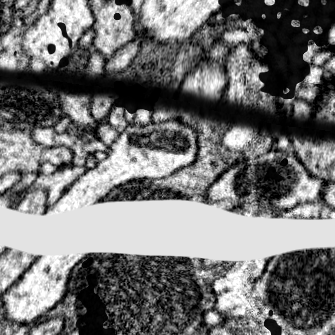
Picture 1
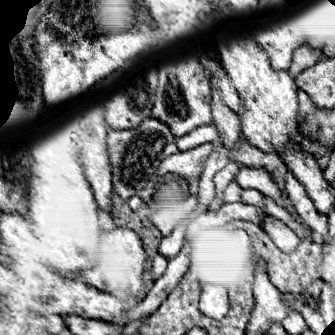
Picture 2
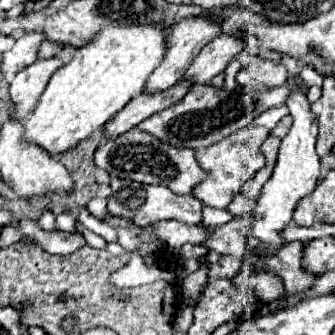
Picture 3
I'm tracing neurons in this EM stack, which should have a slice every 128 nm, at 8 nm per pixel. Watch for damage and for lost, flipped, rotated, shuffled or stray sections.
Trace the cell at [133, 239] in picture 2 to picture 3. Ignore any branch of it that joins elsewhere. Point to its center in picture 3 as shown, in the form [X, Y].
[27, 167]

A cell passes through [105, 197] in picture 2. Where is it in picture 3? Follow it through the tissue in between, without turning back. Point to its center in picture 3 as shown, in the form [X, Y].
[146, 105]

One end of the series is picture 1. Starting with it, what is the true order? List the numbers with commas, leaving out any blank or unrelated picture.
1, 3, 2

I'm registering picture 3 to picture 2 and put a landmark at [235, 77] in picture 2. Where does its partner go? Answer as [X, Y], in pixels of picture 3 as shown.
[255, 206]

